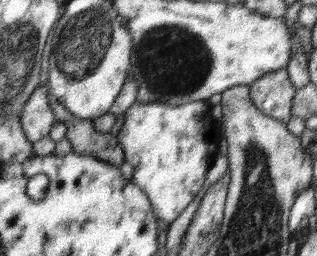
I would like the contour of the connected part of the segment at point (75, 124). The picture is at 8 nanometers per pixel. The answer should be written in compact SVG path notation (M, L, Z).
M48 81L40 85L48 93L48 101L54 111L56 122L59 121L67 126L65 138L71 142L73 152L97 158L105 163L112 163L120 169L125 163L125 156L117 136L110 132L99 133L93 127L93 121L82 121L68 112L64 105L58 102L58 98L50 94L51 88Z

